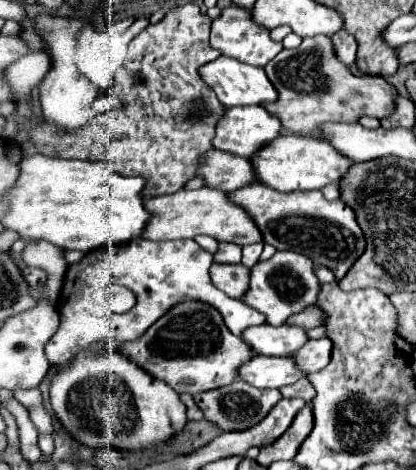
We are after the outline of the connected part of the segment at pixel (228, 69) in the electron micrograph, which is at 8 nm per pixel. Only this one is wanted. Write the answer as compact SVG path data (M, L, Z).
M219 56L217 60L203 64L203 68L199 70L199 74L205 80L205 84L211 90L215 90L215 96L219 98L219 102L225 108L231 108L231 106L249 106L249 104L263 104L263 102L271 102L271 100L277 98L277 90L273 88L273 84L265 76L265 70L263 68L255 68L255 66L243 64L239 60L231 60L229 56Z

